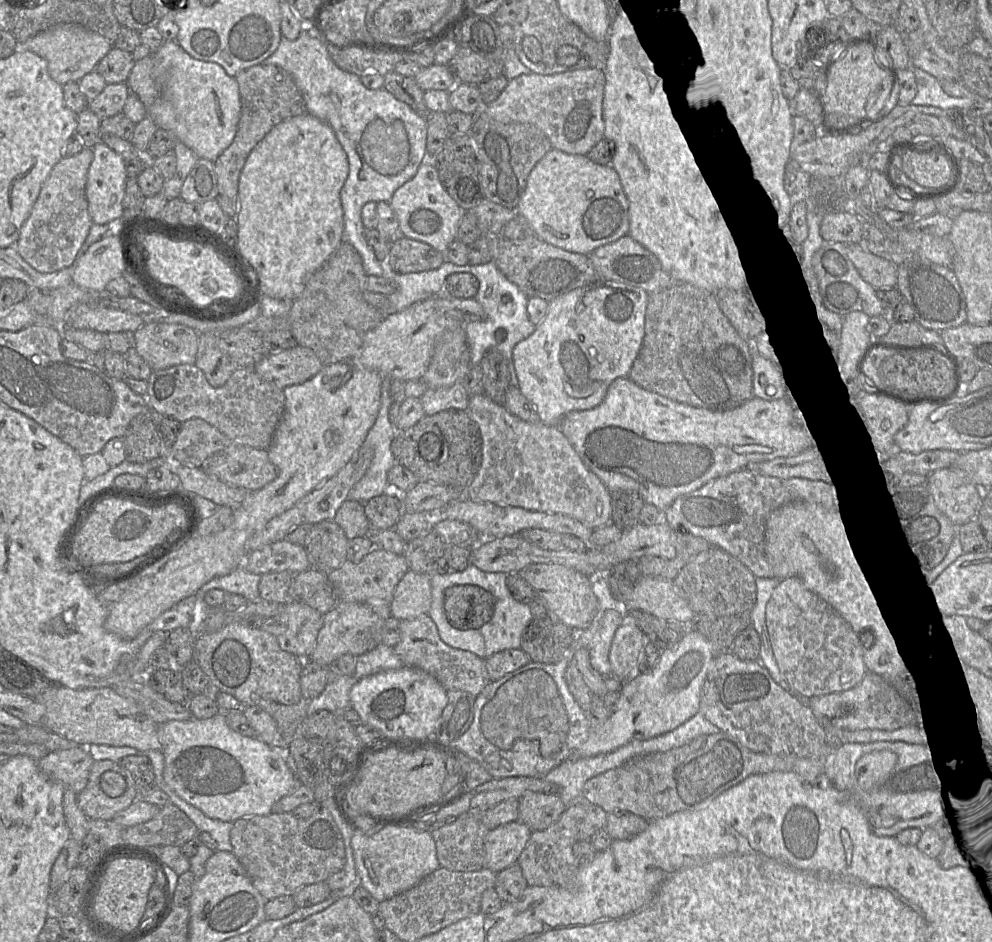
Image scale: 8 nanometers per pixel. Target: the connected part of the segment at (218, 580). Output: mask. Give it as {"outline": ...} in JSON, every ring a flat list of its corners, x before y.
{"outline":[[240,566,227,575,213,578,205,583,196,592,196,613,188,626,194,635,194,641,199,636,202,612,207,611,207,604,204,603,203,598,209,590,219,589,229,594,241,595,248,602,253,602,260,598,258,589,260,578,260,575,251,573,244,566]]}

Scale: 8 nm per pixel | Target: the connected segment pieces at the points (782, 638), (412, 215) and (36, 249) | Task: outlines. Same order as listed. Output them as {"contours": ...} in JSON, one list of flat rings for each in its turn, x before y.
{"contours":[[[790,577,779,582,767,602,765,615,777,665,789,685,800,694,813,697,846,691,858,685,867,674,861,635,824,599,805,587,800,579]],[[433,158,420,164,416,174,393,193,389,204,402,236,427,243,442,253,456,240,458,226,465,212,442,186]],[[84,148,72,157,63,157,42,185,29,217,21,227,15,248,21,257,41,273,72,267,93,225,86,199,86,180,93,161,93,148]]]}

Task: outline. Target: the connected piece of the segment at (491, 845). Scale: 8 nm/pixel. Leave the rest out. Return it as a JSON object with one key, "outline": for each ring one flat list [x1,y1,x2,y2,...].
{"outline":[[518,820,488,831,484,840,484,867,499,873,516,863,531,832,525,824]]}

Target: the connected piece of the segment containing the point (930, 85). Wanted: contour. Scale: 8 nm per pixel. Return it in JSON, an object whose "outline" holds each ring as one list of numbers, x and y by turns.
{"outline":[[913,67,913,72,916,78,917,94,912,105,934,106,944,110,959,109,962,115,967,114,967,111,974,104,972,98,966,97,951,97,944,92,940,81,925,72,924,70]]}

